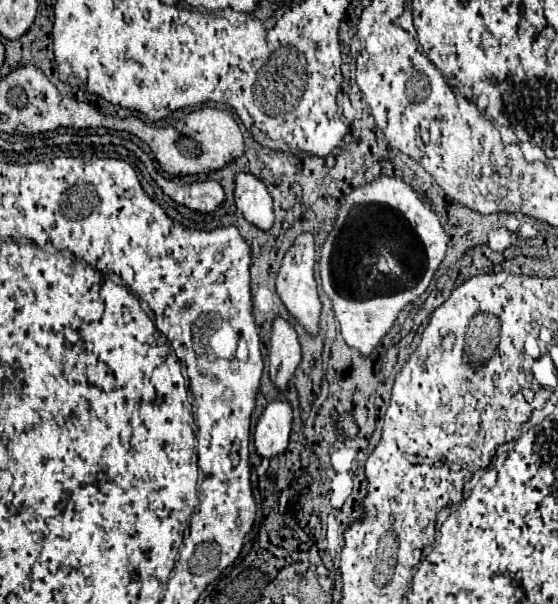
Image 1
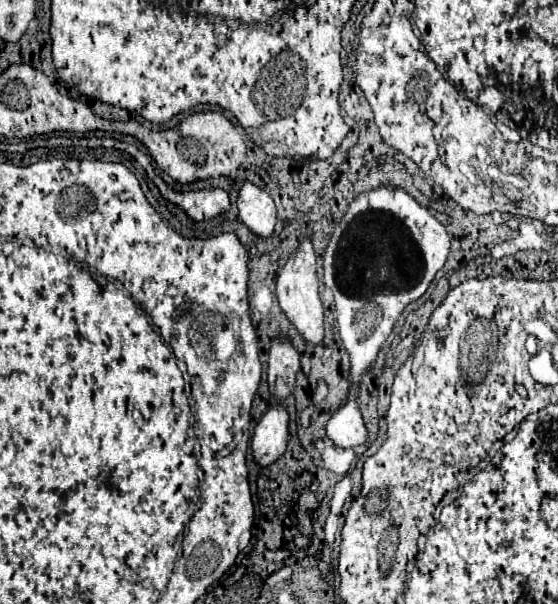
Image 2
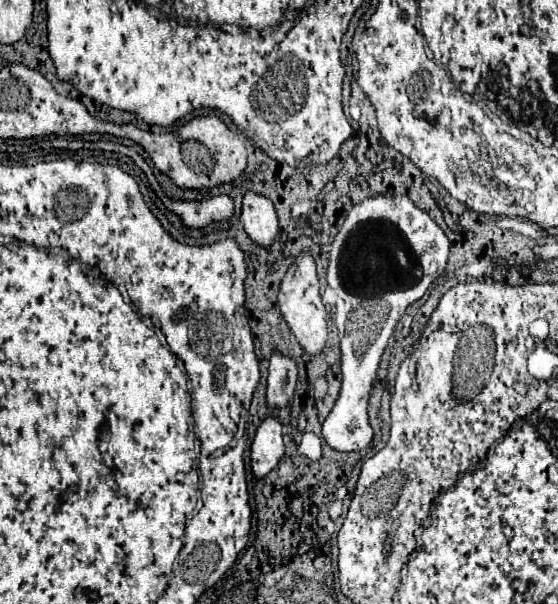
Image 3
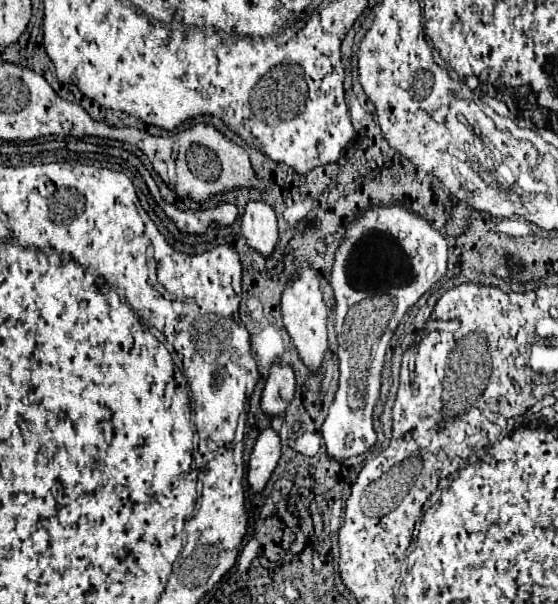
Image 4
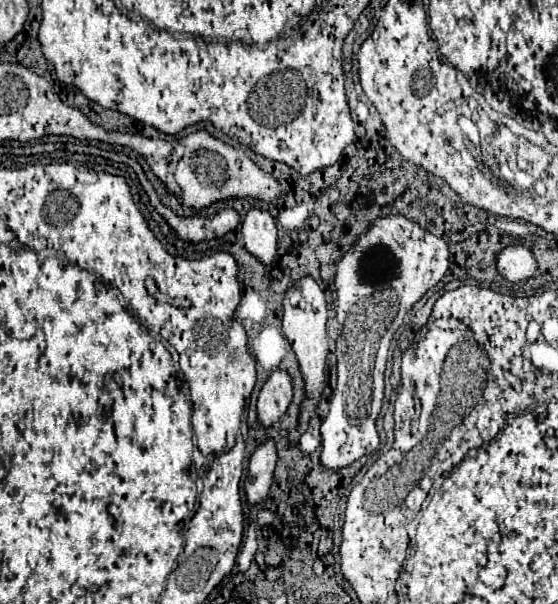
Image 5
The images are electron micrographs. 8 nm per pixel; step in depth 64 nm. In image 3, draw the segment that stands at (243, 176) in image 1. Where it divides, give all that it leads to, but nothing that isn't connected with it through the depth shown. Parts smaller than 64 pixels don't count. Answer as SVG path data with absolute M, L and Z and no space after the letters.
M248 190L242 198L240 220L248 236L260 246L270 246L278 234L278 216L270 198Z

